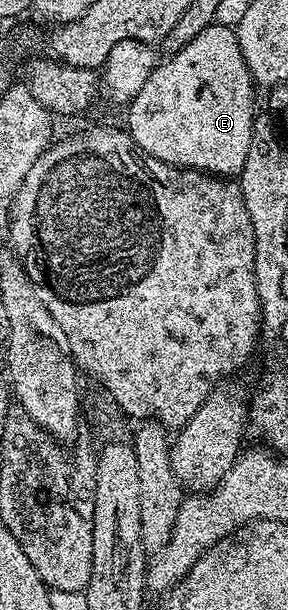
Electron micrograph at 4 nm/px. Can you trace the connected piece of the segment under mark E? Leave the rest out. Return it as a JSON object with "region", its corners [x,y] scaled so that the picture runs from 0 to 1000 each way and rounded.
{"region":[[[736,38],[597,93],[608,93],[597,100],[569,98],[524,115],[503,130],[503,143],[490,143],[448,169],[438,216],[455,220],[469,239],[514,257],[566,264],[576,270],[684,277],[736,287],[826,287],[851,274],[851,261],[872,246],[872,216],[885,211],[892,190],[892,143],[837,90],[826,52]]]}

